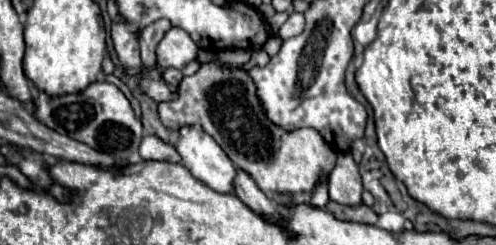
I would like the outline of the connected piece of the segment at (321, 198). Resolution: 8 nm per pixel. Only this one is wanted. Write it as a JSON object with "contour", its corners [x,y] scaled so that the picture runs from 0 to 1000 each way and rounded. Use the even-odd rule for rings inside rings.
{"contour":[[[649,735],[649,743],[637,759],[633,792],[629,792],[625,841],[641,841],[641,849],[649,849],[657,824],[661,824],[661,743]]]}

